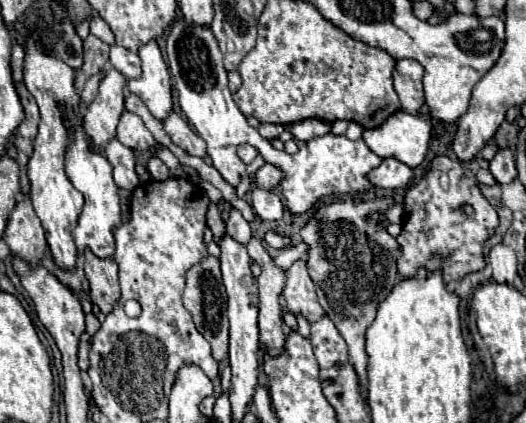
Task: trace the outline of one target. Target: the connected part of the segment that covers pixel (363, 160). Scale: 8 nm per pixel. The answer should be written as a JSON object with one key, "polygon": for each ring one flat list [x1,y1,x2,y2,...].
{"polygon":[[326,134,314,140,308,140,300,144,300,150,296,154,280,152,270,144,270,150,262,150,266,156,264,160,278,166,284,172,282,180,282,198,286,208,294,216,302,216,308,210,316,208,316,204,322,198,328,196,346,196,346,194,356,194,356,192,368,192,376,188,372,180,368,178,370,170,378,168,382,158,374,154,366,142,360,140,350,140,346,136,336,136,336,134]]}

